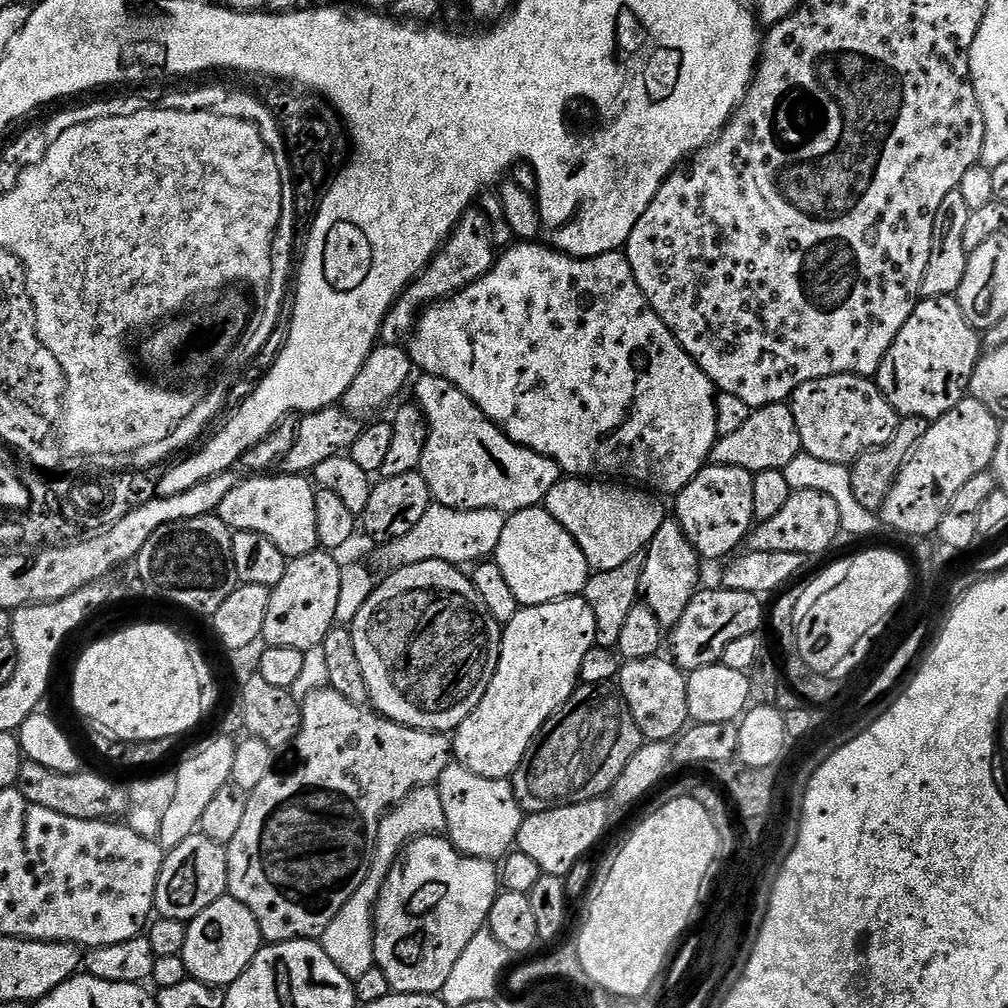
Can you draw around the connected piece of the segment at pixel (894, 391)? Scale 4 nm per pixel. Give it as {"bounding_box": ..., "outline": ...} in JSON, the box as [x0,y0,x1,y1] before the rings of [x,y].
{"bounding_box":[878,295,982,422],"outline":[[[955,295],[921,299],[914,314],[898,334],[878,373],[878,383],[901,417],[921,416],[924,422],[941,420],[958,402],[965,399],[972,383],[972,375],[982,355],[981,333],[968,323]]]}

